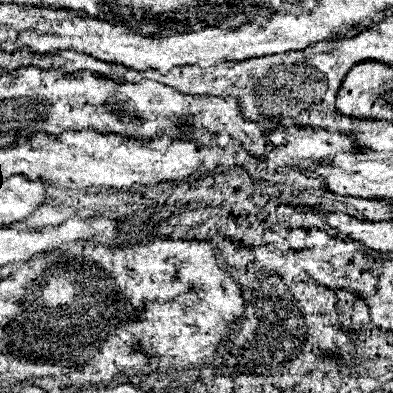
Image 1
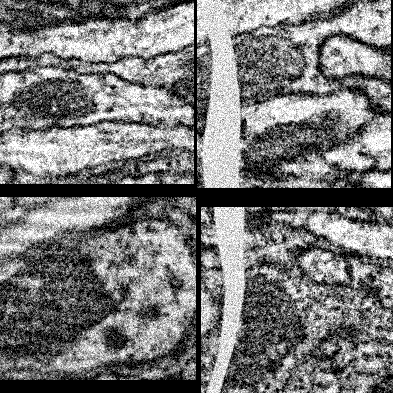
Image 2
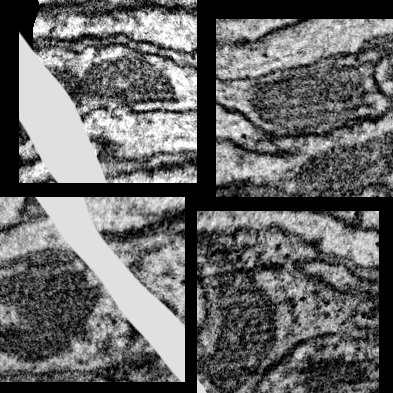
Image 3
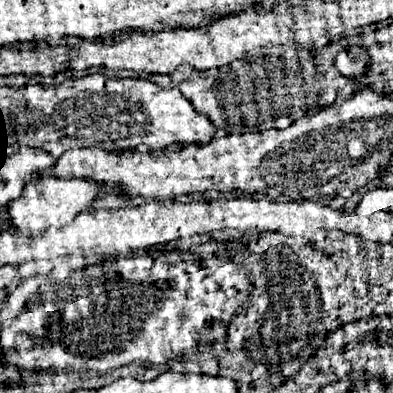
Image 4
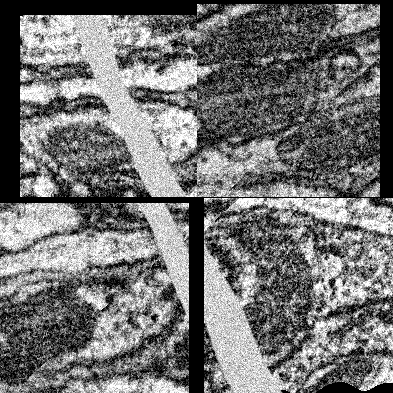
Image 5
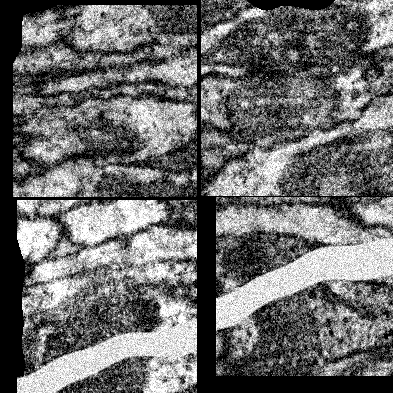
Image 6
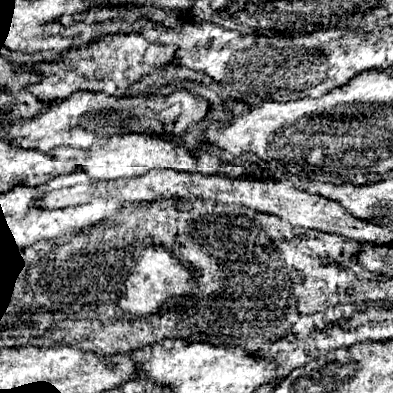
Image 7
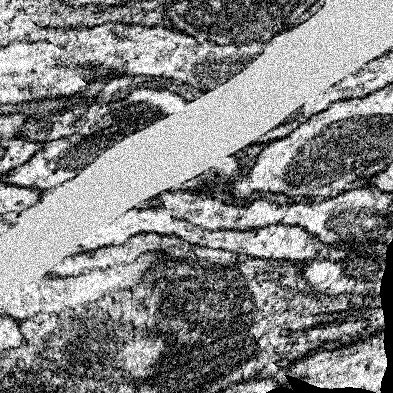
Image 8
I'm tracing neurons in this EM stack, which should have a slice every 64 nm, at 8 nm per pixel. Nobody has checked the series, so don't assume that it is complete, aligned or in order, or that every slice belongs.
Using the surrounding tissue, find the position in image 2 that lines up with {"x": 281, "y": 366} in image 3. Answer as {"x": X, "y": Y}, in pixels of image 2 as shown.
{"x": 306, "y": 350}

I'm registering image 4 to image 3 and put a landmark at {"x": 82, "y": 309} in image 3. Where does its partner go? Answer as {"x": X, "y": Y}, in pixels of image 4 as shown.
{"x": 154, "y": 303}

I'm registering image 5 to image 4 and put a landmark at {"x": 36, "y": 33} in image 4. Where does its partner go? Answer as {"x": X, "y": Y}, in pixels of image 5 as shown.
{"x": 27, "y": 62}

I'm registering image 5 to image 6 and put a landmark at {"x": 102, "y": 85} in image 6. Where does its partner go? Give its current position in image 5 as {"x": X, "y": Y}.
{"x": 68, "y": 98}

